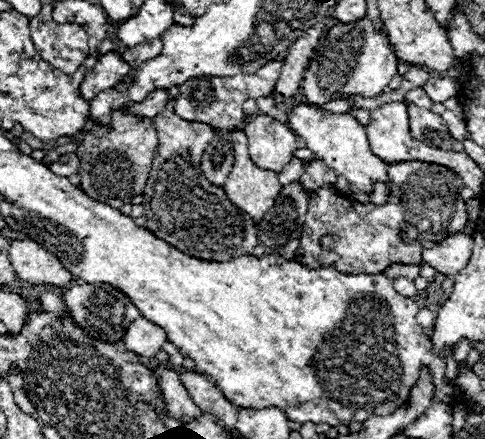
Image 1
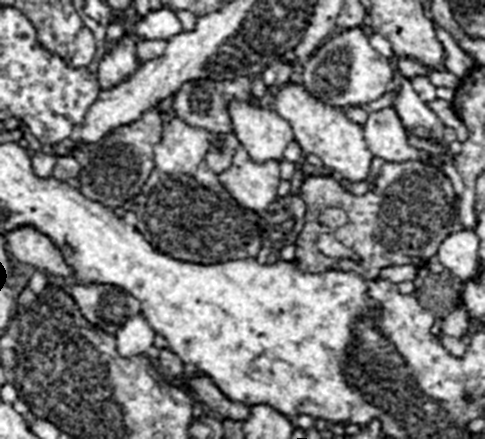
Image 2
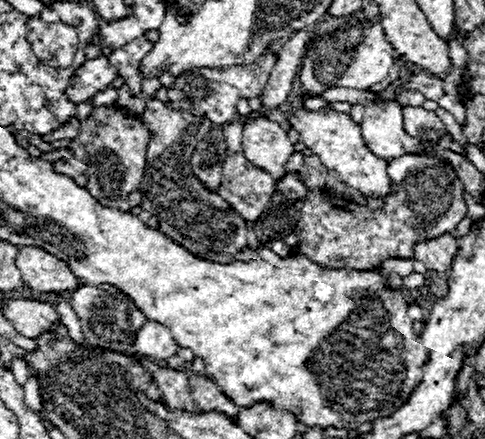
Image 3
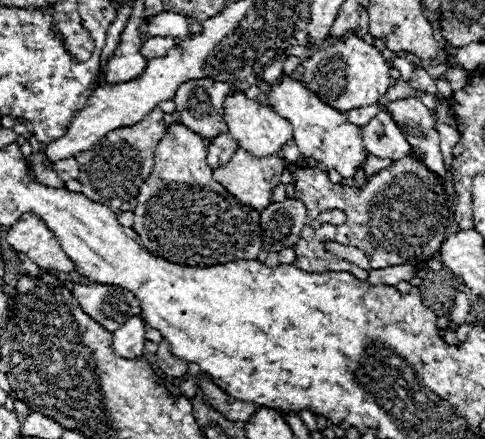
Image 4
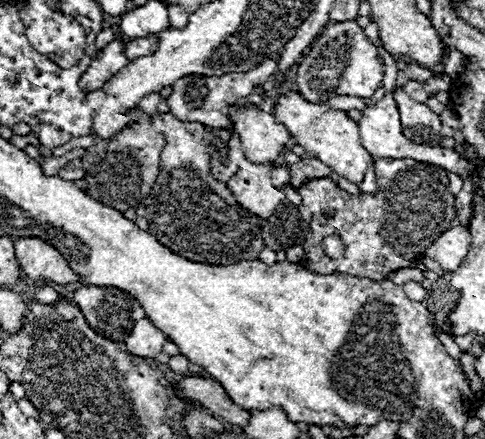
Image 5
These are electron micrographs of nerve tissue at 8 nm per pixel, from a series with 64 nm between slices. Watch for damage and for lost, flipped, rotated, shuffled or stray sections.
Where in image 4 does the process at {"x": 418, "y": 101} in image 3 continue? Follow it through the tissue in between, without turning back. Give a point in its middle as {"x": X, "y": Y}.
{"x": 421, "y": 81}

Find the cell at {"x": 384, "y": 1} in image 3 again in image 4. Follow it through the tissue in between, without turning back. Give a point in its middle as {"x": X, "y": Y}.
{"x": 395, "y": 13}

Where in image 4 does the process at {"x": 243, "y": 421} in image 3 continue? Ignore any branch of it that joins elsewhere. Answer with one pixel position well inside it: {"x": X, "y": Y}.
{"x": 269, "y": 430}

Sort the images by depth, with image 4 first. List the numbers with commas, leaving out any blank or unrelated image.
4, 2, 5, 1, 3

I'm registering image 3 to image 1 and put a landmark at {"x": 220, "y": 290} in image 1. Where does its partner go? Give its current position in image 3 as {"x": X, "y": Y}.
{"x": 226, "y": 293}

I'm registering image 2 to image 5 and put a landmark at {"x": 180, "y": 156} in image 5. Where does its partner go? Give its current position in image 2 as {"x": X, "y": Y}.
{"x": 174, "y": 153}

